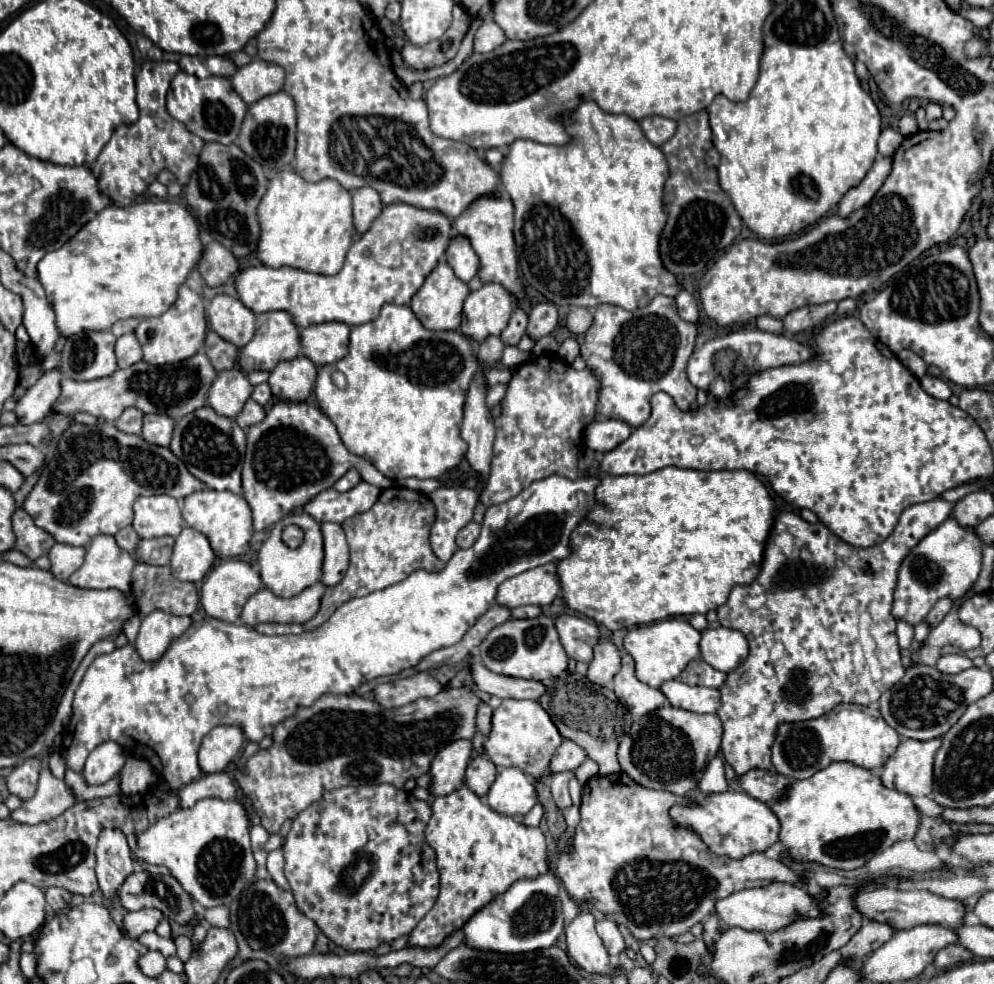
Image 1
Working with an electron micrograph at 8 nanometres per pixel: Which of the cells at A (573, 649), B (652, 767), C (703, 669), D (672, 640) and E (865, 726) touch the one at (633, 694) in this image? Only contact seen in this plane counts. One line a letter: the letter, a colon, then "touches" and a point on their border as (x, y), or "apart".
A: apart
B: touches (649, 712)
C: apart
D: touches (634, 671)
E: apart

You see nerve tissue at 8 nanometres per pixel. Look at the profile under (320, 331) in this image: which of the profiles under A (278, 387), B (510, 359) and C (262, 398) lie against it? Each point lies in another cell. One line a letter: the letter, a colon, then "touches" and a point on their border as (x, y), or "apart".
A: touches (309, 359)
B: apart
C: apart

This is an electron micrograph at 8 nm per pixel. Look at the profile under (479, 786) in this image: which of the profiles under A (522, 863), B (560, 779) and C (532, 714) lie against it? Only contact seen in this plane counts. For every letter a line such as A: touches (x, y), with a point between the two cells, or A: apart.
A: touches (473, 792)
B: apart
C: touches (491, 760)

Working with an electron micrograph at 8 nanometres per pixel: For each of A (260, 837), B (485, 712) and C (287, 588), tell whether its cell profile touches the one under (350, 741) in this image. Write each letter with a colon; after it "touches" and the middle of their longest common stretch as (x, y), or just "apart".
A: touches (265, 828)
B: touches (475, 716)
C: apart

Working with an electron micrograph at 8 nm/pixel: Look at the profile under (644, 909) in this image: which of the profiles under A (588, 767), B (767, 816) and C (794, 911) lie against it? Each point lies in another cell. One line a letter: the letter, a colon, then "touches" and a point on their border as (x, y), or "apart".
A: touches (590, 779)
B: touches (700, 837)
C: touches (756, 887)

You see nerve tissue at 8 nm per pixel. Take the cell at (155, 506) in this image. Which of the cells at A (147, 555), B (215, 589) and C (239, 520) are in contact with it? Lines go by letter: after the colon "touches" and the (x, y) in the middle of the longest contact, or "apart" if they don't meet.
A: touches (157, 536)
B: apart
C: touches (181, 514)

